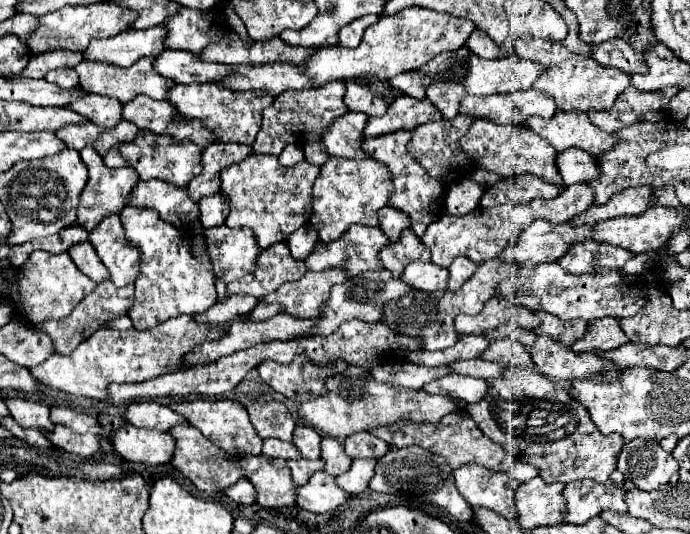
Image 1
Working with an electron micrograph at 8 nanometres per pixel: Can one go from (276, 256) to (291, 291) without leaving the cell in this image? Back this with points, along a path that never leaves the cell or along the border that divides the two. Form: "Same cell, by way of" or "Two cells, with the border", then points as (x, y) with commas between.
Two cells, with the border (260, 300), (268, 296), (268, 294), (275, 292), (282, 284), (300, 280), (309, 271)

